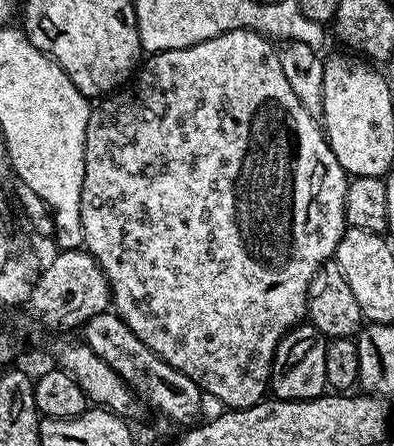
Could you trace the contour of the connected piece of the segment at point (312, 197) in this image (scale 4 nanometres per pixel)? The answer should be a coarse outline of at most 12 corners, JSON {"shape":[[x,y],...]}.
{"shape":[[271,39],[159,50],[88,116],[113,313],[267,397],[348,175]]}

